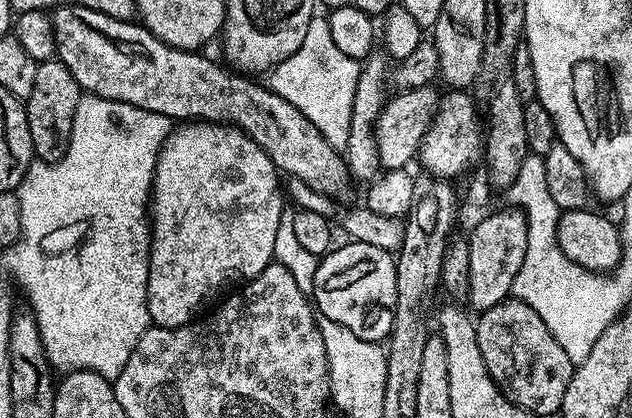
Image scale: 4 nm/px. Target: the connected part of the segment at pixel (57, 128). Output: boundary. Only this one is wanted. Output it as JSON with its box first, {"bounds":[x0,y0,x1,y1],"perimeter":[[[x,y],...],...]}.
{"bounds":[26,57,81,163],"perimeter":[[[53,57],[37,62],[34,93],[30,93],[26,101],[26,110],[32,149],[39,162],[57,163],[63,158],[74,129],[74,115],[81,94],[78,81],[74,81],[70,69],[66,69],[66,65],[61,63],[59,58]]]}

